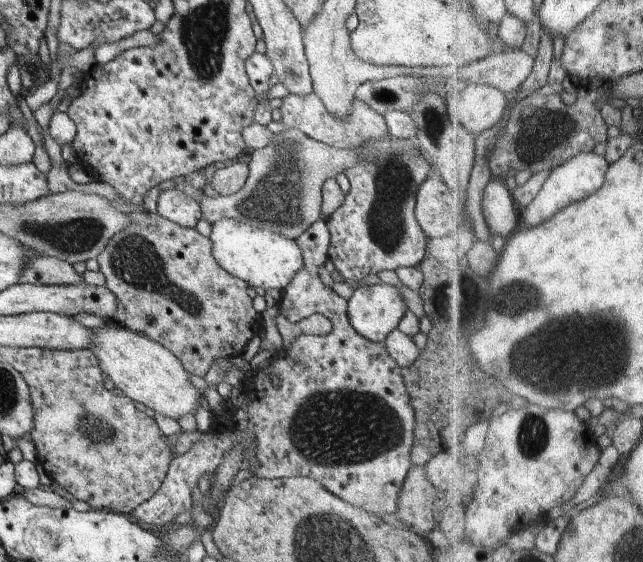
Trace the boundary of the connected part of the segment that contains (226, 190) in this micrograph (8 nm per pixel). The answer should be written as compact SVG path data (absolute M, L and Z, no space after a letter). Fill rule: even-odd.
M232 162L232 164L220 165L214 172L212 180L208 184L211 194L234 194L241 190L249 177L249 165L242 162Z

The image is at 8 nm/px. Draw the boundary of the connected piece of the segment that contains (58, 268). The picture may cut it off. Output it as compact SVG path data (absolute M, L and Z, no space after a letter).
M35 253L30 256L26 262L22 274L20 274L20 283L30 283L37 285L66 285L80 284L83 277L76 272L72 264L64 262L59 258L48 257Z

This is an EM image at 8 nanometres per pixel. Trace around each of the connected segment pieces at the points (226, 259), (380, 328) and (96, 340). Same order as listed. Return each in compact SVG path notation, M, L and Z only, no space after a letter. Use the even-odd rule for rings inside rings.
M220 218L212 222L212 231L208 238L212 242L212 256L216 264L254 288L270 290L274 287L276 290L284 290L294 280L304 262L302 250L294 239L272 230L248 226L234 219Z
M383 283L371 286L363 285L354 289L352 296L347 300L347 309L348 320L350 320L352 328L360 333L360 336L364 336L370 342L384 344L386 337L394 329L398 329L407 306L396 285Z
M98 326L92 329L92 332L96 336L92 338L92 346L88 350L98 358L102 374L107 375L117 392L134 402L144 404L154 413L158 412L170 418L179 419L188 414L195 414L201 391L190 382L190 376L180 364L180 359L170 350L144 334L126 327Z

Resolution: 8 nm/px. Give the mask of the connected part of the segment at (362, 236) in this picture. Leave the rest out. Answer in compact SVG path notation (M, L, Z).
M389 135L384 140L366 142L353 148L356 154L364 154L364 162L358 162L354 168L347 168L345 175L350 182L350 191L344 198L342 206L332 212L327 220L330 231L330 248L328 256L344 282L355 288L366 276L380 274L396 268L421 267L426 260L427 237L416 220L416 192L420 184L433 174L433 167L424 160L421 149L414 140L403 137L393 138Z

